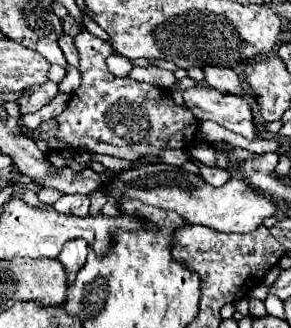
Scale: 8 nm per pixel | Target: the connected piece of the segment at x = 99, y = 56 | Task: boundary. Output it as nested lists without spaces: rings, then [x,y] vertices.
[[[81,29],[75,37],[75,45],[81,53],[81,87],[71,95],[67,109],[41,123],[35,131],[21,129],[27,137],[33,137],[41,151],[93,151],[101,155],[139,159],[147,153],[159,153],[167,147],[187,147],[199,127],[199,121],[189,109],[177,107],[171,95],[155,85],[139,83],[129,77],[115,77],[107,65],[105,55],[111,55],[109,45]]]

